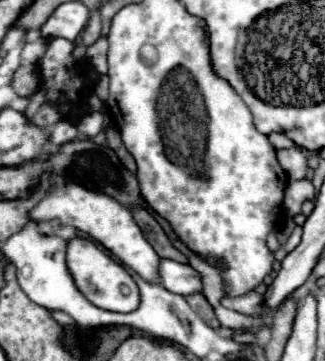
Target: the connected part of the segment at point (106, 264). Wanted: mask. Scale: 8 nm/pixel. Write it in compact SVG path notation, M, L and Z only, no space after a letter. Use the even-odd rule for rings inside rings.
M72 238L68 240L68 252L66 252L66 264L74 278L76 288L98 308L112 310L112 312L132 312L140 304L140 292L132 276L114 262L104 250L100 250L92 240L88 238Z

